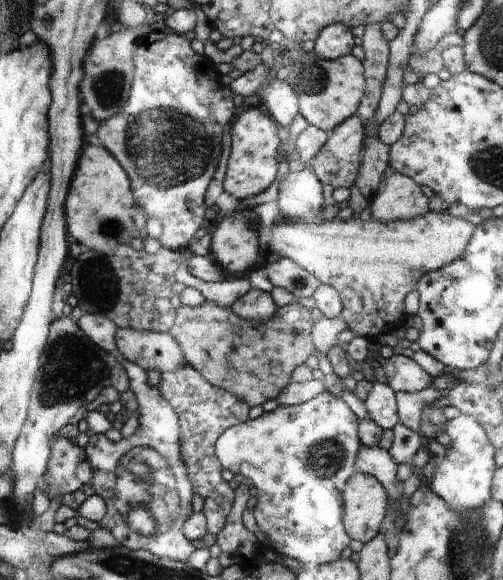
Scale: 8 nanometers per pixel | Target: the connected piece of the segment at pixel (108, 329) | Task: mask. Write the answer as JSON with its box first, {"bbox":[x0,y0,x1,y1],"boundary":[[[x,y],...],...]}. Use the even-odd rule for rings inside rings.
{"bbox":[79,314,119,352],"boundary":[[[83,314],[83,318],[79,320],[79,328],[87,334],[87,338],[91,338],[91,342],[95,342],[105,352],[117,352],[119,350],[117,342],[115,342],[119,328],[107,316]]]}

